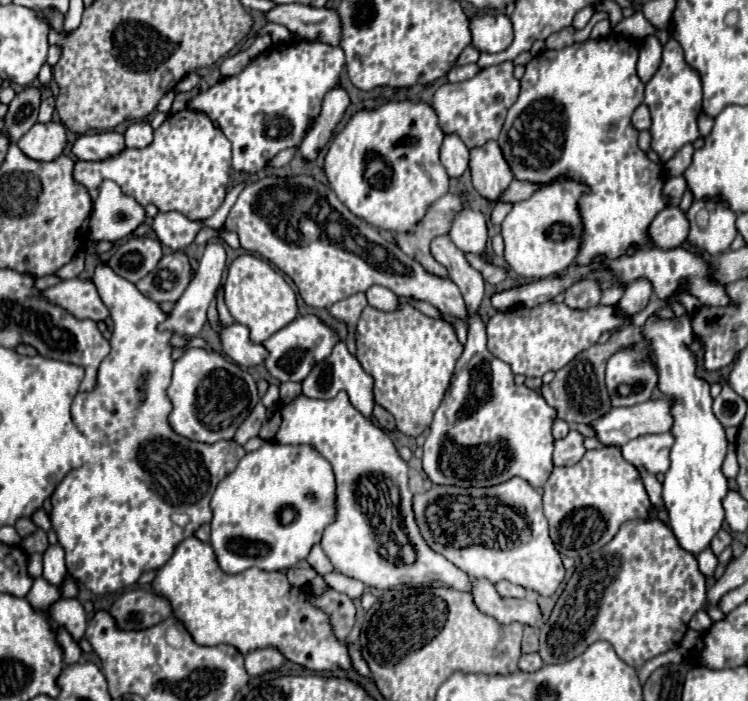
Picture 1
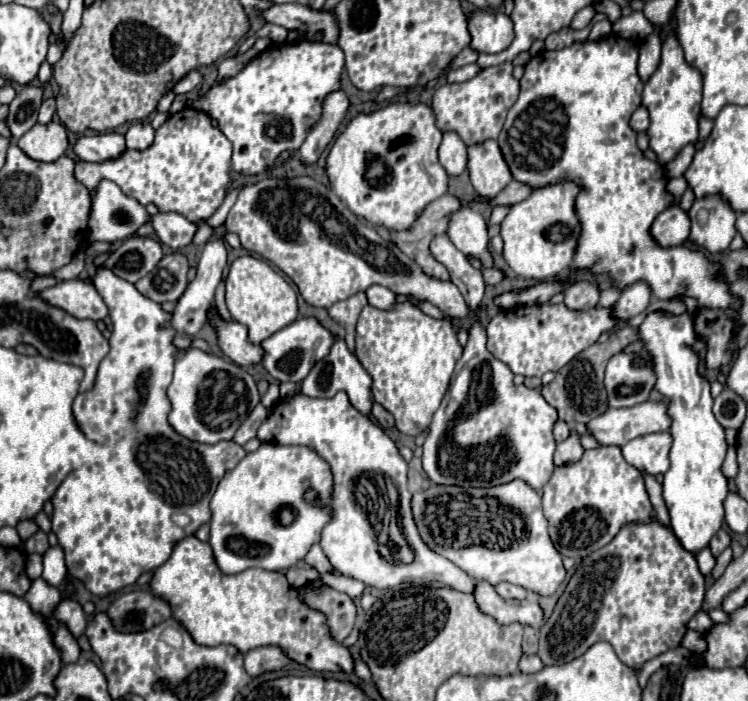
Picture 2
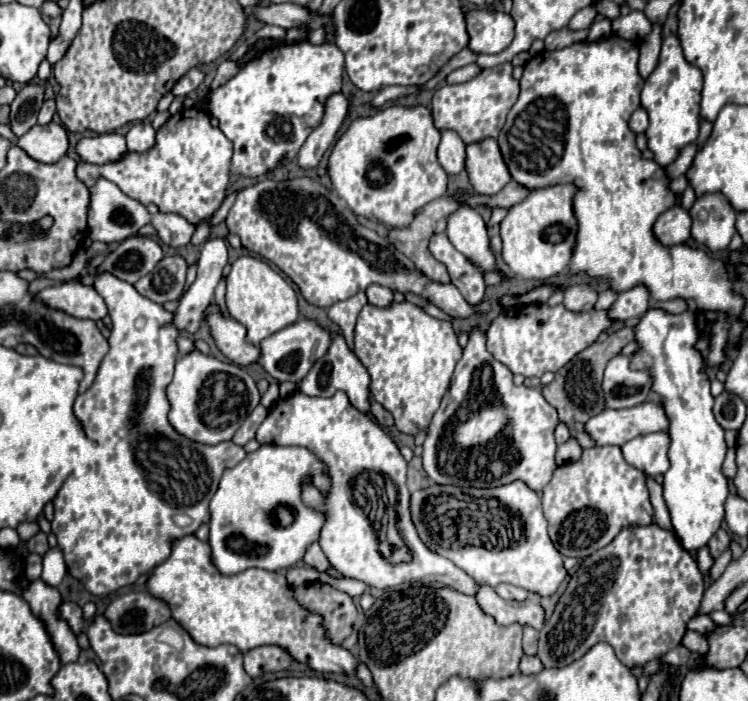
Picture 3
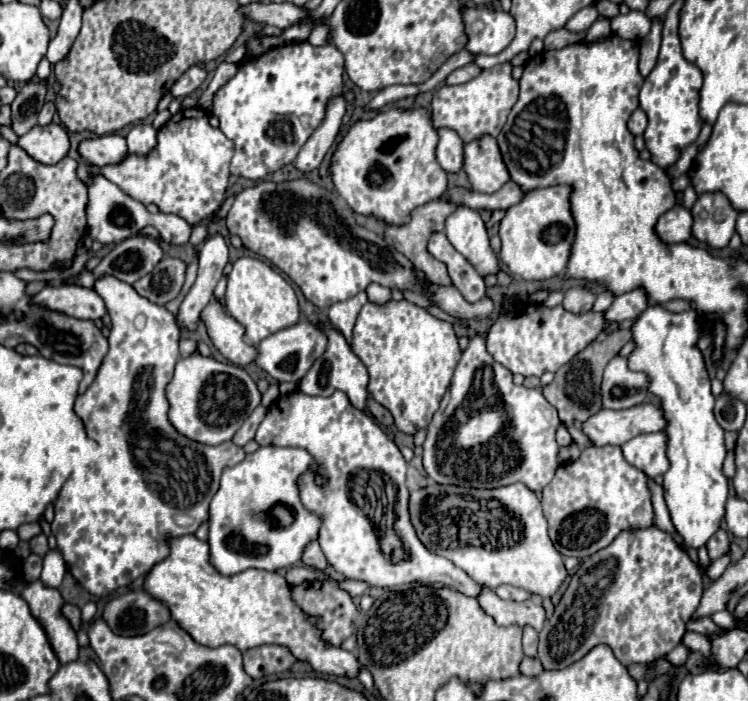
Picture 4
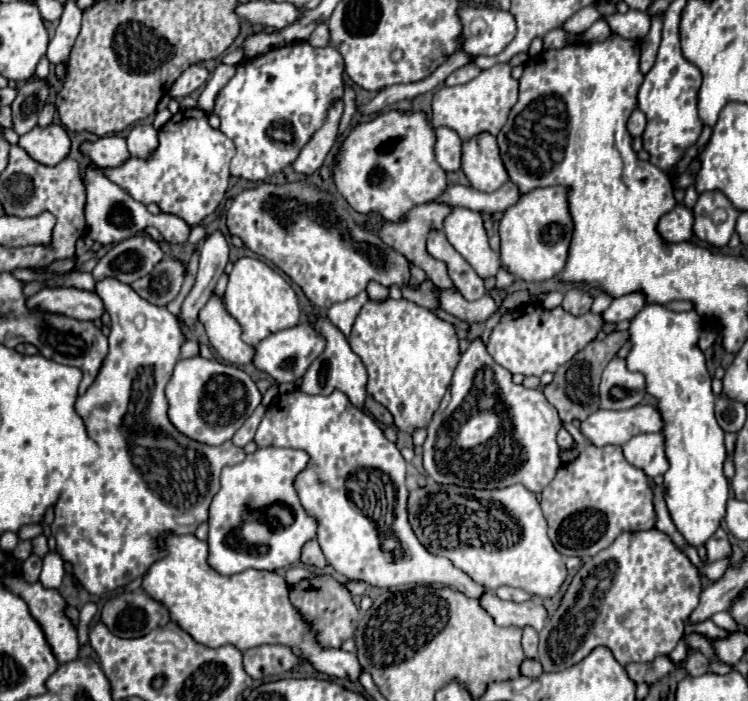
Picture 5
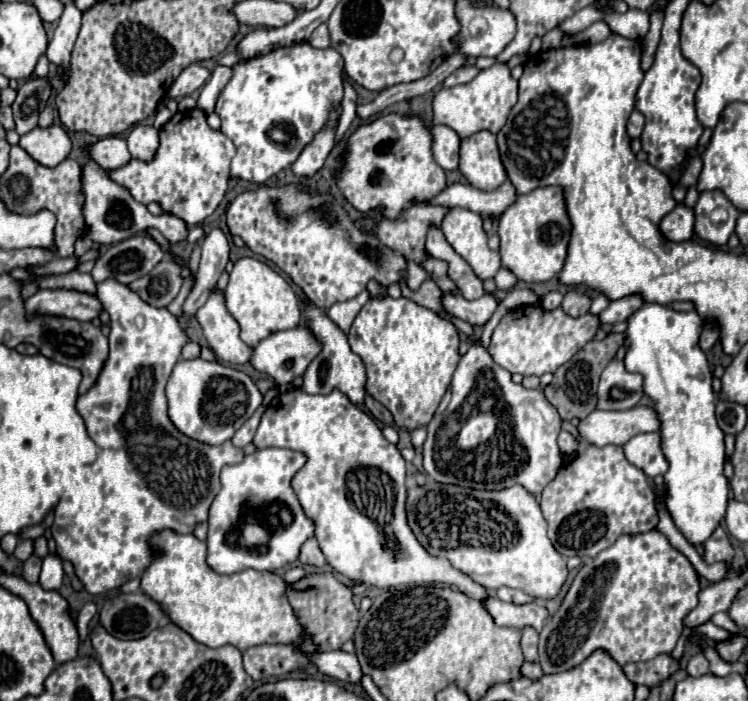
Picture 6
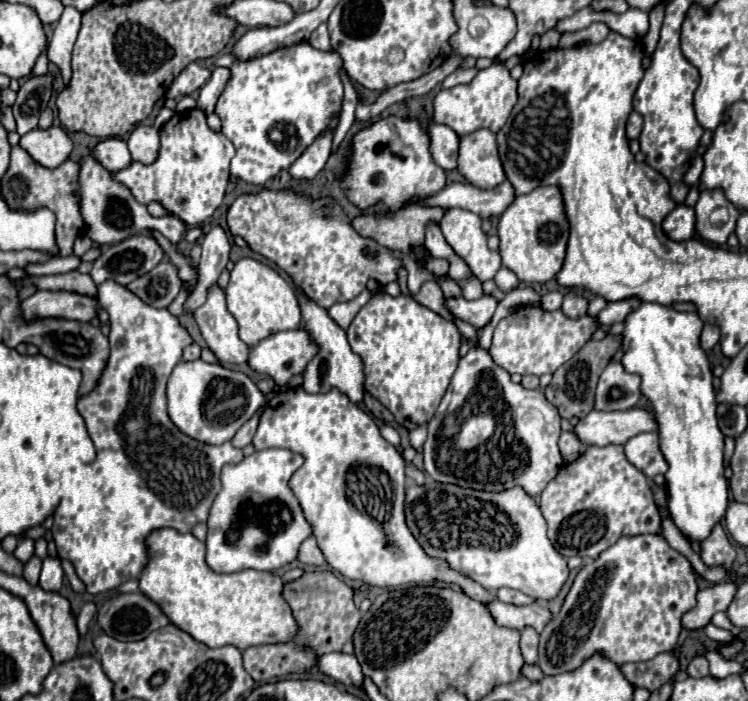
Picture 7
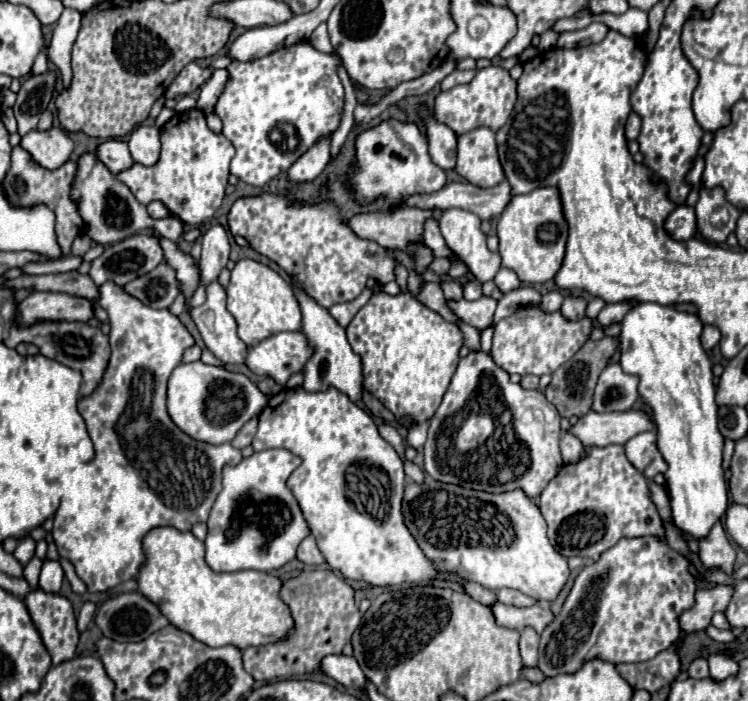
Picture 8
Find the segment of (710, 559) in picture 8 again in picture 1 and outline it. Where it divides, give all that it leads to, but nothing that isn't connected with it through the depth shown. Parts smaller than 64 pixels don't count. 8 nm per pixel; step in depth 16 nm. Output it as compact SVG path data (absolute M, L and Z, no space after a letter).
M720 530L714 538L712 538L712 542L710 542L710 550L714 552L714 556L718 556L724 548L728 548L732 544L732 536L726 532L726 530Z

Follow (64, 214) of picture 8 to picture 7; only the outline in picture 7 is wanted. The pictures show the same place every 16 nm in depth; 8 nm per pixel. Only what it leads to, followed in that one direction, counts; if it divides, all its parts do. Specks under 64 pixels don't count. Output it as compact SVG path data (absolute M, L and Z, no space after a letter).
M14 146L10 156L10 168L2 180L4 198L8 200L8 204L12 204L12 208L38 208L40 204L52 208L52 212L56 214L56 242L60 246L60 256L72 254L72 244L84 230L80 208L76 208L76 196L72 196L72 180L76 180L76 176L78 164L74 160L66 160L60 168L48 170L36 164L26 150Z

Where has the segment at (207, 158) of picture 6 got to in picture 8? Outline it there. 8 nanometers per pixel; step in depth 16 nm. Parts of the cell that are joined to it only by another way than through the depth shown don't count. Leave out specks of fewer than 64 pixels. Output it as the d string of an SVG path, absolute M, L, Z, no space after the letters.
M200 110L174 114L160 128L160 142L162 154L158 164L150 168L134 164L130 170L120 172L118 180L122 180L134 192L138 202L150 204L154 200L160 200L172 214L180 216L182 222L198 226L204 220L212 218L212 214L224 200L234 148L222 134L214 134L206 126L206 118Z

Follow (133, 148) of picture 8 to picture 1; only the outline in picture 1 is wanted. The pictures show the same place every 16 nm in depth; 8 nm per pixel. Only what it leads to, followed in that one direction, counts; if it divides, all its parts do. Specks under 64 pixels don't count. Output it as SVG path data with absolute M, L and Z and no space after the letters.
M134 122L126 130L126 146L128 148L146 148L152 142L154 130L148 122Z

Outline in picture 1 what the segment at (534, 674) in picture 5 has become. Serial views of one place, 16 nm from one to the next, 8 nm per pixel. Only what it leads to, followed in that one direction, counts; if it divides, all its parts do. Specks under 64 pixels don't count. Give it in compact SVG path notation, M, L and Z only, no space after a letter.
M522 654L518 662L518 667L522 672L536 672L540 670L544 664L540 660L538 654Z

